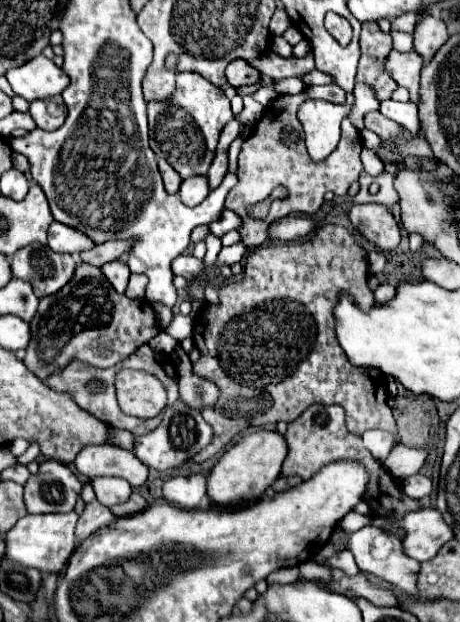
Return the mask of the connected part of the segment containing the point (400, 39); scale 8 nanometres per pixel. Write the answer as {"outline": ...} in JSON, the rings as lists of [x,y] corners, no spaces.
{"outline":[[[394,29],[390,33],[394,39],[394,45],[400,45],[400,51],[412,51],[412,35],[402,33],[402,31],[394,31]]]}

